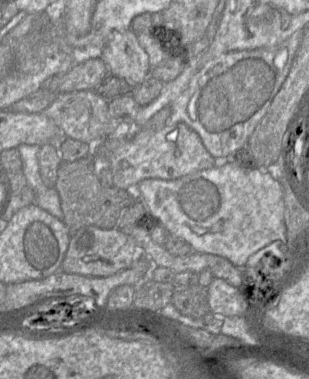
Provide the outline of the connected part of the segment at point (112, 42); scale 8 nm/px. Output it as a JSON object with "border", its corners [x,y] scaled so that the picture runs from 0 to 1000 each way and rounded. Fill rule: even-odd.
{"border":[[[424,77],[401,84],[362,82],[330,127],[324,156],[340,166],[353,198],[401,208],[430,232],[485,198],[479,142]]]}

